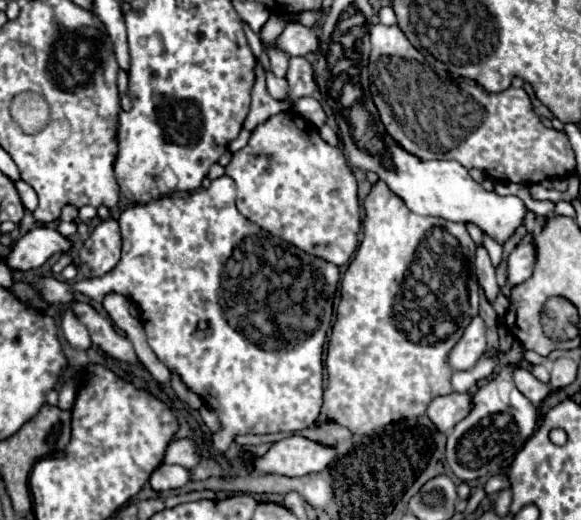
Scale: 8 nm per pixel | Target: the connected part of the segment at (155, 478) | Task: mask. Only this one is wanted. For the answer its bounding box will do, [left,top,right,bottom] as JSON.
[151,464,189,492]

